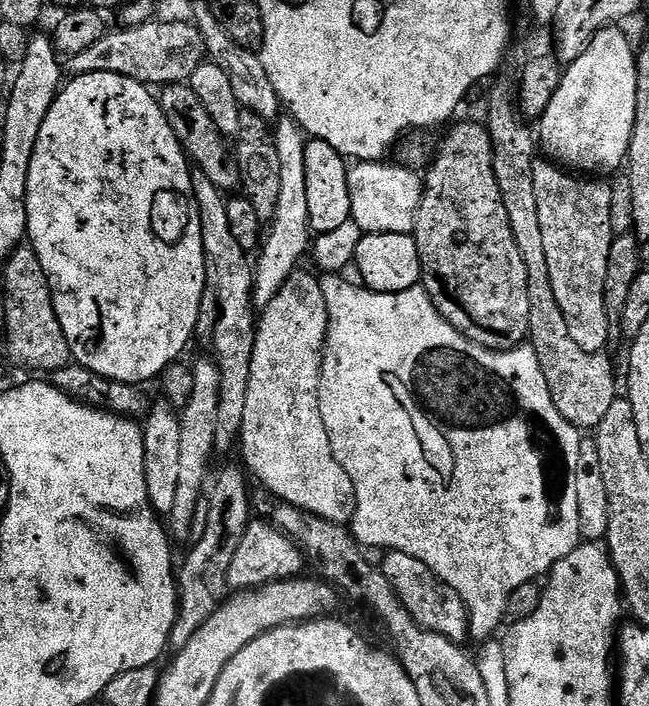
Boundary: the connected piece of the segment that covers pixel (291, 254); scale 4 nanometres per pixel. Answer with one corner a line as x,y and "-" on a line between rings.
280,118
274,124
274,143
278,150
278,166
282,166
282,188
278,194
276,213
272,215
270,221
272,229
269,232
267,229
258,249
258,255
255,257
257,260
254,260
252,303
260,310
263,310
278,294
286,278
297,271
299,264
296,263
306,256
310,248
303,154
306,143
305,133
295,120

